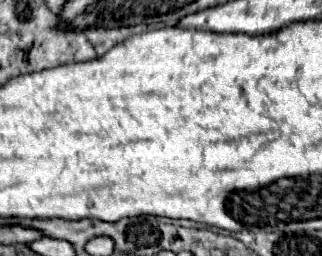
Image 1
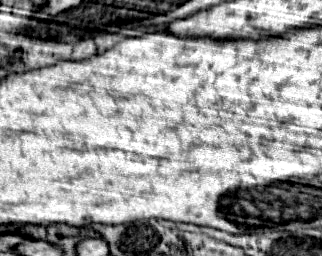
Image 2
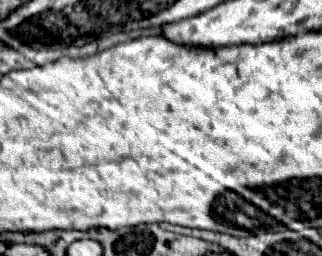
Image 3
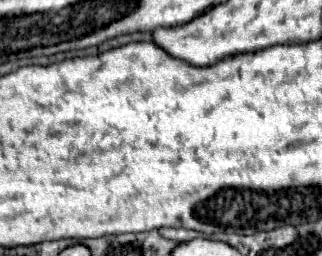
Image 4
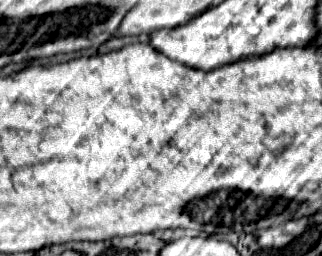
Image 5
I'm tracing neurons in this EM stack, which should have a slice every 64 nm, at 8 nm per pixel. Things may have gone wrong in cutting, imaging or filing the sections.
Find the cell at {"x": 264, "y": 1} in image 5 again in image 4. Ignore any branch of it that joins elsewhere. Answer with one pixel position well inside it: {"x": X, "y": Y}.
{"x": 292, "y": 11}

